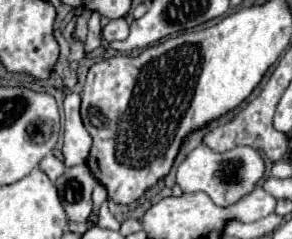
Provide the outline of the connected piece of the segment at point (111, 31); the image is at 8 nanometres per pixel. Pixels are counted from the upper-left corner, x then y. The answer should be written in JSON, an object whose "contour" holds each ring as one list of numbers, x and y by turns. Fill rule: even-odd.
{"contour":[[117,18,117,20,109,20,109,24,103,28,103,38,107,42,113,40,125,40,129,36,129,24,125,18]]}

